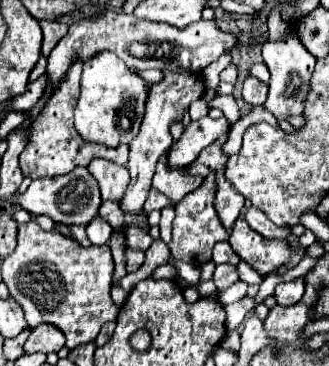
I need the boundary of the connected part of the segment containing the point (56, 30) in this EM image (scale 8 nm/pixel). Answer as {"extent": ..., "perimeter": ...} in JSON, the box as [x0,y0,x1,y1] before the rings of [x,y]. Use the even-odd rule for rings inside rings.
{"extent":[40,19,68,57],"perimeter":[[[42,19],[42,21],[40,21],[40,27],[42,27],[42,33],[44,33],[42,55],[48,57],[50,51],[56,47],[56,43],[66,35],[68,25],[62,25],[60,21],[46,21],[46,19]]]}

